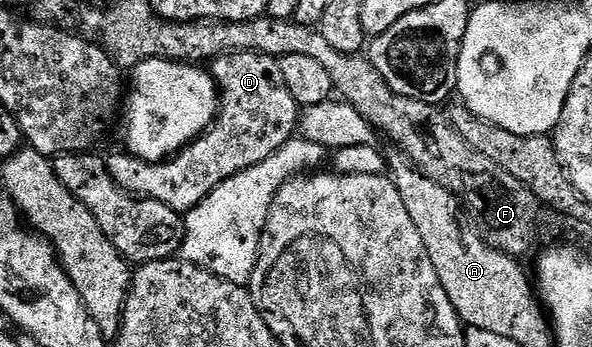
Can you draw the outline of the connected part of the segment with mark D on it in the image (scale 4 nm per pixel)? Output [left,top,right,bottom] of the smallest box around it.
[107,54,300,214]

